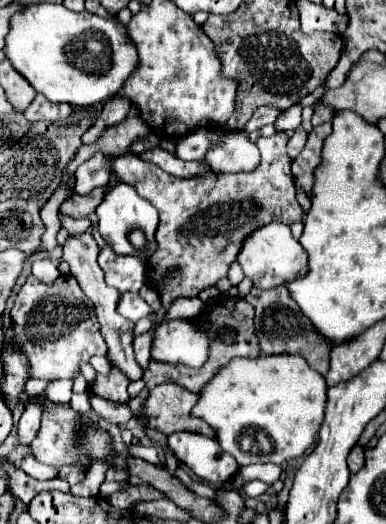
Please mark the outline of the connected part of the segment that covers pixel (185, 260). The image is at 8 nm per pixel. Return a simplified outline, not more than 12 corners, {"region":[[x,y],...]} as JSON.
{"region":[[286,133],[236,175],[110,159],[160,213],[148,283],[164,309],[224,279],[242,243],[302,221]]}

